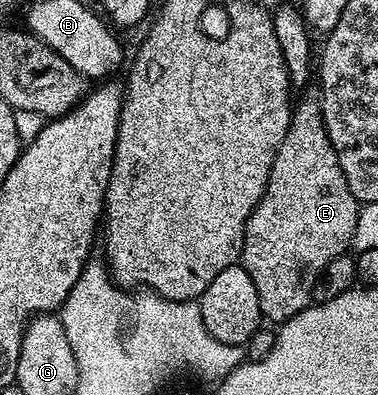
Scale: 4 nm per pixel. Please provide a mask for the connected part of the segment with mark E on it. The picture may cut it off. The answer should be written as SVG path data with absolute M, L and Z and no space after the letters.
M317 96L306 97L299 105L297 102L293 106L290 126L284 135L284 143L280 143L276 151L264 195L246 220L240 264L248 271L252 283L256 283L260 311L267 322L281 323L310 308L314 301L314 284L324 267L328 267L336 255L347 252L353 246L359 208L360 204L353 197L341 170L340 159L328 139L321 100Z

